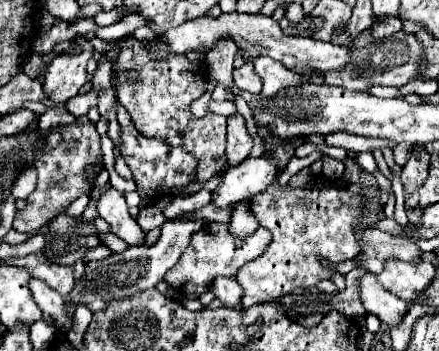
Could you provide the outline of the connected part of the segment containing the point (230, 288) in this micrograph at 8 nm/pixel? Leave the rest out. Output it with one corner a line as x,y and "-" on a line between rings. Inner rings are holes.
216,278
216,282
212,282
212,292
226,308
240,306
242,286
236,282
236,278

